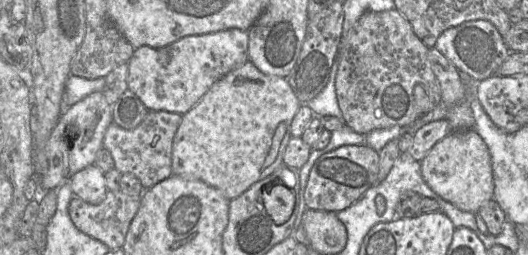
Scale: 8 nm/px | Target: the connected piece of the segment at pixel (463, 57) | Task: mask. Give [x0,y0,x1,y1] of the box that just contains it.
[435,20,511,83]

